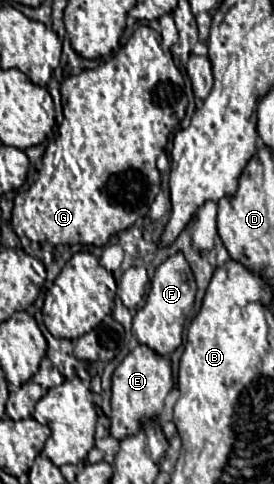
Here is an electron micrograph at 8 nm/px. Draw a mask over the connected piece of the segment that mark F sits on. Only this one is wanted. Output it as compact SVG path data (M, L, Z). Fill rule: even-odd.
M175 253L165 263L161 263L153 275L147 303L133 317L133 333L135 333L137 341L141 345L153 349L157 355L163 355L163 357L171 355L183 341L181 339L183 325L185 325L189 309L195 301L195 291L197 291L197 285L195 285L193 273L181 253Z

